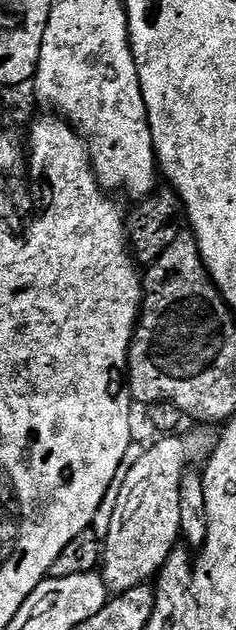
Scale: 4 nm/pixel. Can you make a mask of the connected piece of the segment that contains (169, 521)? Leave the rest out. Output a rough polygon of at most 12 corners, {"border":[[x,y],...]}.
{"border":[[164,436],[127,467],[102,536],[113,595],[181,541],[180,481],[206,446]]}

